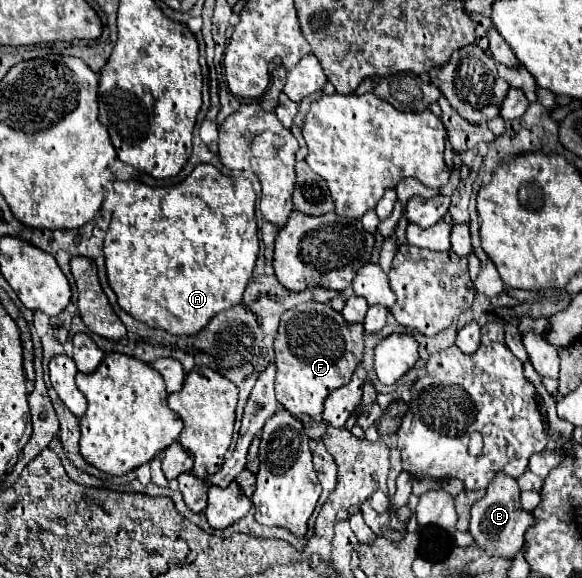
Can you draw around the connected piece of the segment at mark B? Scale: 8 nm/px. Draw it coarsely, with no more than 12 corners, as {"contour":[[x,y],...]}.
{"contour":[[503,471],[473,503],[469,533],[513,559],[535,523]]}

